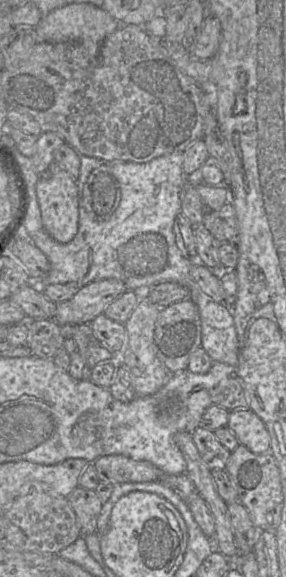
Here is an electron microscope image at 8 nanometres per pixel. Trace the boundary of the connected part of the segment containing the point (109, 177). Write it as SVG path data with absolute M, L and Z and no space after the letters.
M107 163L93 169L84 182L79 181L79 207L97 221L107 220L120 203L121 191Z

